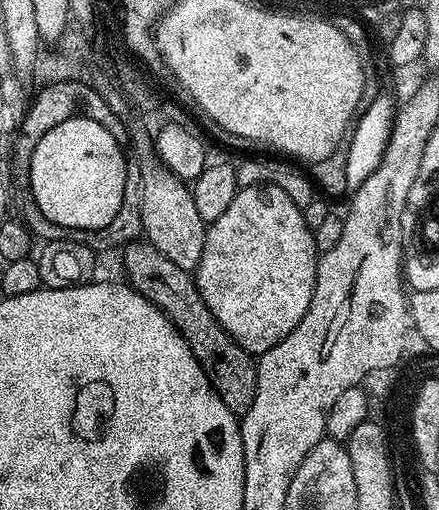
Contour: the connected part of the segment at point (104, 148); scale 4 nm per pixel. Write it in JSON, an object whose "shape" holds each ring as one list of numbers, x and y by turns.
{"shape":[[85,116,70,118,54,126,54,130,42,134,42,142,38,142,34,148,30,166,26,170,37,210,60,228,81,228,84,232,92,232,95,228,114,223,124,204,124,191,128,188,128,164,124,161,124,151,106,126]]}

